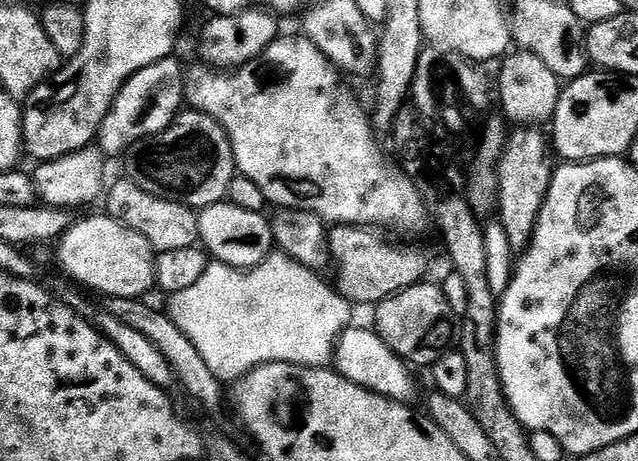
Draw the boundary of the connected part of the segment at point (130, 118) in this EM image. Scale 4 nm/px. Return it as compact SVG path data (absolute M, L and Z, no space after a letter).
M175 57L164 58L158 64L150 64L150 68L142 68L118 92L106 120L102 120L98 135L99 149L109 159L127 155L128 151L146 138L160 134L175 120L185 105L184 79L185 67L176 63Z

